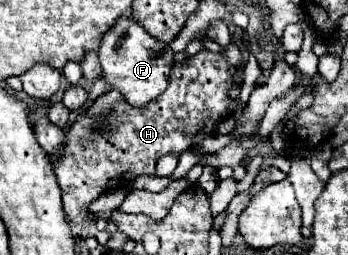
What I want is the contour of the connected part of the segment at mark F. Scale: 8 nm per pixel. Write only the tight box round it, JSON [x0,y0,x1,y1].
[99,16,175,106]

